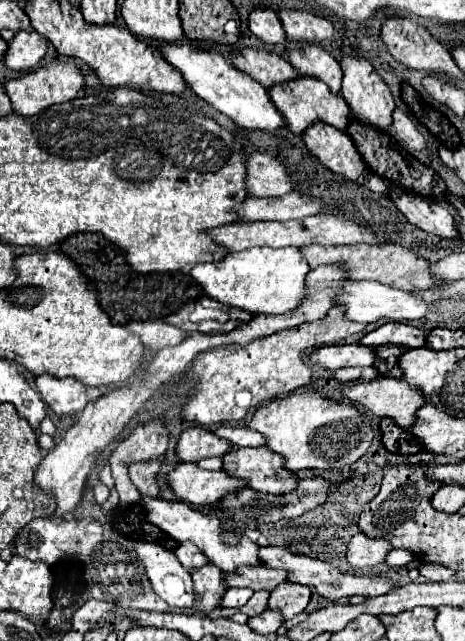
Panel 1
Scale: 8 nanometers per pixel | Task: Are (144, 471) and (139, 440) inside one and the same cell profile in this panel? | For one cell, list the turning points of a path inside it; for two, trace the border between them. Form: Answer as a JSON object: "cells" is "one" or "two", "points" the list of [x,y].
{"cells":"two","points":[[142,495],[129,478],[129,468],[131,467],[131,464],[136,464],[139,462],[148,462],[149,460],[157,459],[160,457],[163,458]]}

